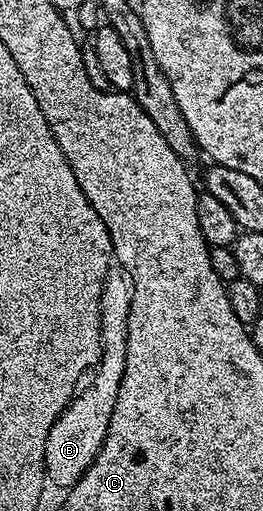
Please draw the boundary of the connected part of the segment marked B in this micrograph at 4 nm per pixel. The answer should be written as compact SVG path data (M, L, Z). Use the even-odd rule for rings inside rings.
M113 264L106 272L106 280L102 284L100 362L94 367L92 383L77 393L71 404L58 416L58 420L54 420L50 436L46 436L44 472L47 481L51 485L53 482L60 492L71 490L74 484L78 484L78 480L82 480L86 468L94 464L106 440L110 416L114 416L114 404L118 404L118 388L122 388L122 372L126 372L126 340L131 303L132 284L128 280L128 273L119 264Z

